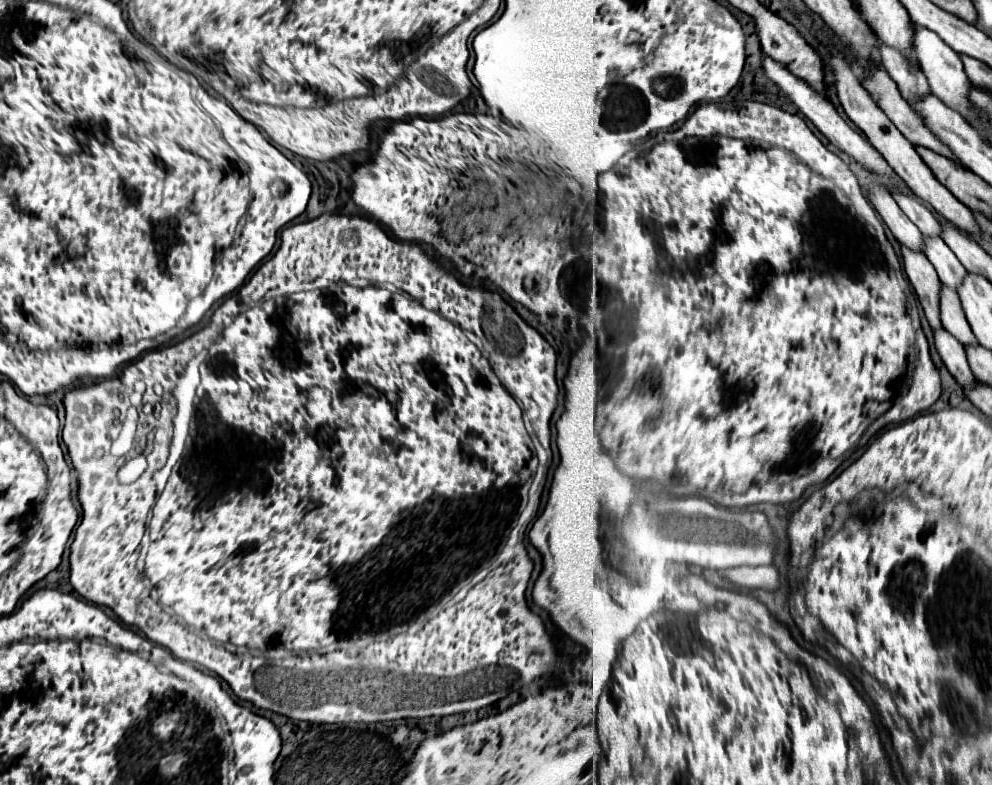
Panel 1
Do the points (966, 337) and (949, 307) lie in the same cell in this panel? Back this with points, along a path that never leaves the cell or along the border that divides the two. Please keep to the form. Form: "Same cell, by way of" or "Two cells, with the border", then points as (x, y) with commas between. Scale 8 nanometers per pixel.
Same cell, by way of (957, 322)

